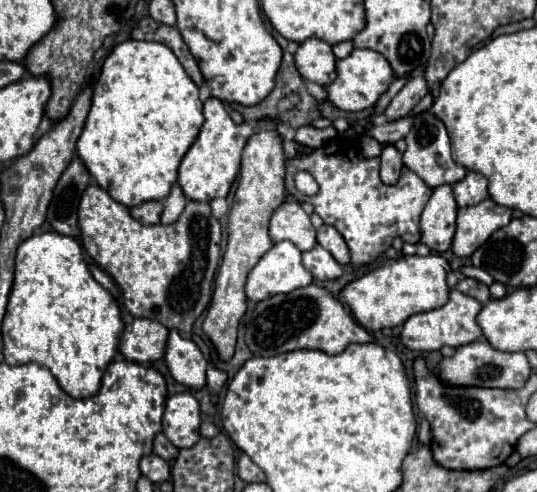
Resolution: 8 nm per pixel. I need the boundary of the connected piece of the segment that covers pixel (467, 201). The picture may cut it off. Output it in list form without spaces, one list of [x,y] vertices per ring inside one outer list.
[[[468,172],[464,180],[456,182],[454,186],[454,198],[460,208],[480,204],[488,198],[488,180],[478,172]]]

